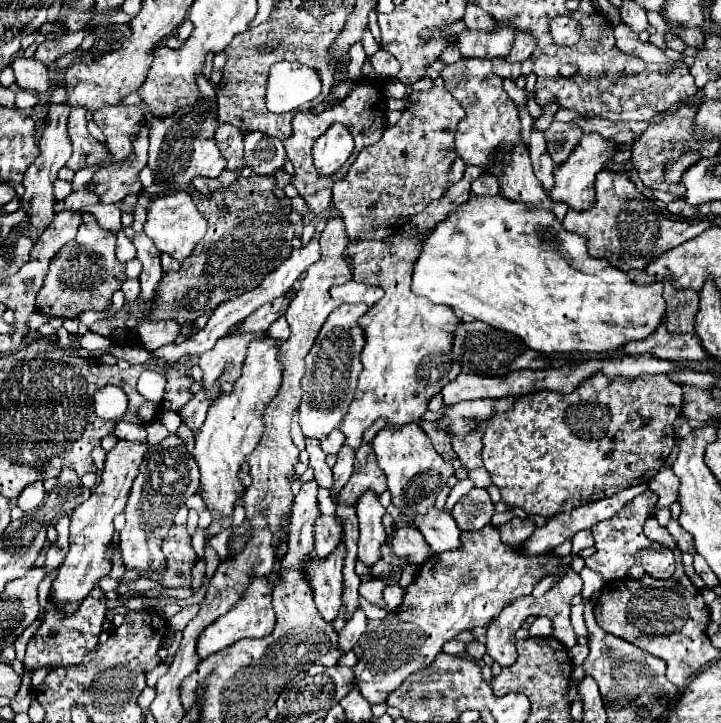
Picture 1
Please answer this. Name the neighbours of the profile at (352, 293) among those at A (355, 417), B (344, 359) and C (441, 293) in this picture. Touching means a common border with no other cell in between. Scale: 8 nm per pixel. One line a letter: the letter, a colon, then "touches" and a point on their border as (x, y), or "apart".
A: touches (373, 285)
B: touches (357, 303)
C: apart

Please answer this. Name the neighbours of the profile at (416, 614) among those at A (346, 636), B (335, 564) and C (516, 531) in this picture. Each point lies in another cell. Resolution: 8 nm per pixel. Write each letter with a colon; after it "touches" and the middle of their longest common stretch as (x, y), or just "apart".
A: touches (360, 635)
B: apart
C: touches (504, 542)

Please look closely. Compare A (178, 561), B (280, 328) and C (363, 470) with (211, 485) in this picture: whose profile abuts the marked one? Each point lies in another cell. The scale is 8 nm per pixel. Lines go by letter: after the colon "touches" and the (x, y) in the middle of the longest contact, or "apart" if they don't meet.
A: apart
B: touches (273, 339)
C: apart

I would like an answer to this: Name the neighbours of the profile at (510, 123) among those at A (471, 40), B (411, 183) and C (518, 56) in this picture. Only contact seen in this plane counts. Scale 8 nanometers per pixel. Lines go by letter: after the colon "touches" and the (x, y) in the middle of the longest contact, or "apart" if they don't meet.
A: touches (478, 57)
B: touches (457, 124)
C: apart

